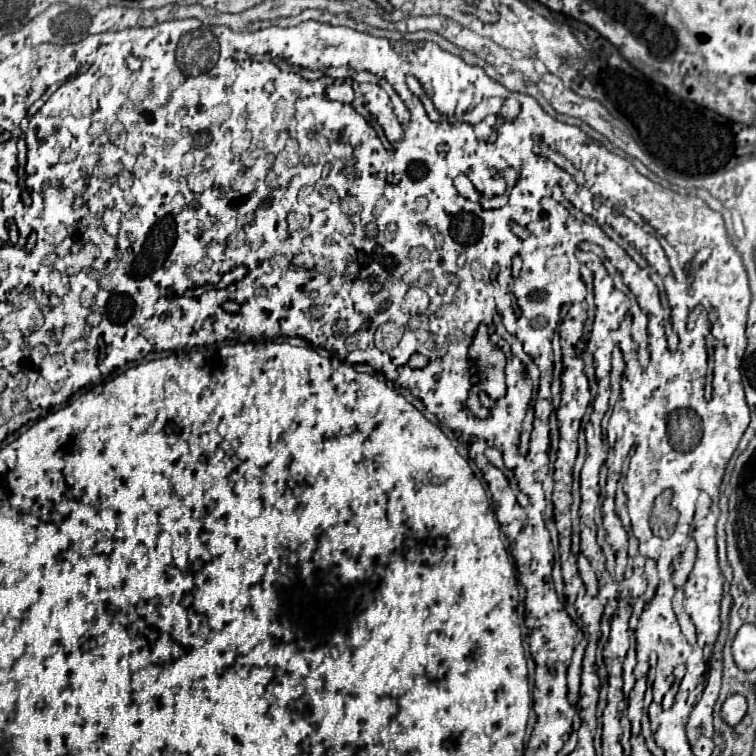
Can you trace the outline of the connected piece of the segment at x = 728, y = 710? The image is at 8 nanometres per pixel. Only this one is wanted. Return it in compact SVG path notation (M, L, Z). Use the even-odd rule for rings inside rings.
M730 695L724 705L722 705L722 719L734 727L742 721L742 717L746 715L746 709L748 709L748 703L746 703L746 697L742 695Z

